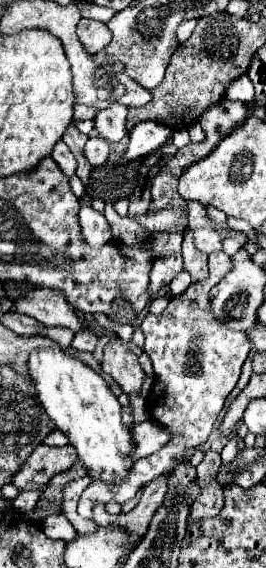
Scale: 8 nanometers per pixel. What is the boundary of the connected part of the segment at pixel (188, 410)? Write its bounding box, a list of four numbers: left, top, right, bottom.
[78,253,250,519]

